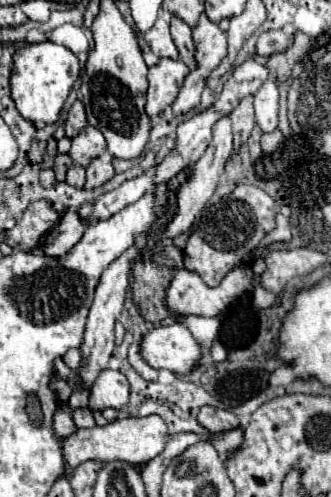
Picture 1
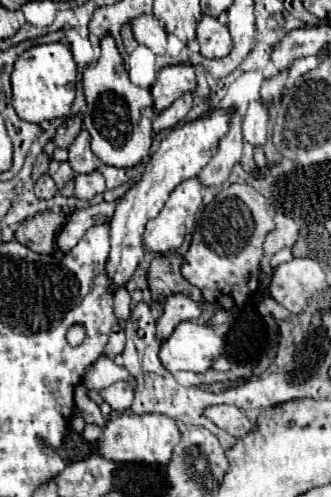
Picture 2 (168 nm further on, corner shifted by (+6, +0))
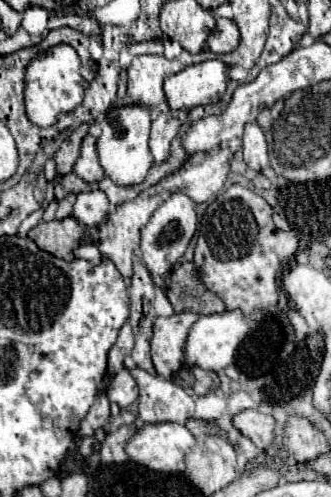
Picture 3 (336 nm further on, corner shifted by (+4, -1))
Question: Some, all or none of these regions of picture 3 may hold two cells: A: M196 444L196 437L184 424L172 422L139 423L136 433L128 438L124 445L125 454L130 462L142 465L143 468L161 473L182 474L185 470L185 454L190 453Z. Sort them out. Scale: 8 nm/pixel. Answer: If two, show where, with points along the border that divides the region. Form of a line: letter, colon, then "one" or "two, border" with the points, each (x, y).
A: one

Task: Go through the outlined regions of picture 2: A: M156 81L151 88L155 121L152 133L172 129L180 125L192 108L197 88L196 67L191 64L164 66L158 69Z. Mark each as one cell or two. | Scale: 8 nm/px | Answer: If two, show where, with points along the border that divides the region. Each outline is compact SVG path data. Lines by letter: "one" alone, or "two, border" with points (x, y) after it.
A: two, border (194, 94), (186, 91), (165, 109), (156, 113)

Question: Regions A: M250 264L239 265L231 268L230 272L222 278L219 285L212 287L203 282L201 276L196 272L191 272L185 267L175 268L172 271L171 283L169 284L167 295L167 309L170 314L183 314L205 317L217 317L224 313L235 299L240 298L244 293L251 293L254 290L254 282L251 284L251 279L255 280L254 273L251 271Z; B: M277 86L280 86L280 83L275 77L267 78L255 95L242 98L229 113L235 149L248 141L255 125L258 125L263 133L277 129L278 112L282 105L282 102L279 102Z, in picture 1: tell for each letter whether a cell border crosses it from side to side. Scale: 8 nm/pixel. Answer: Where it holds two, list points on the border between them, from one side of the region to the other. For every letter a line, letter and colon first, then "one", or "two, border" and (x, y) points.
A: one
B: two, border (254, 95), (253, 109), (256, 124)

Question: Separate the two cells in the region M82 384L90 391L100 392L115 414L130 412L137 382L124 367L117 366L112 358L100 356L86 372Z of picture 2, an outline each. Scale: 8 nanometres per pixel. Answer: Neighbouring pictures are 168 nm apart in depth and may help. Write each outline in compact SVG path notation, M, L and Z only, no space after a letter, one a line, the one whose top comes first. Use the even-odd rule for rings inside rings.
M102 355L93 364L93 367L86 372L82 384L90 391L97 390L97 392L100 392L119 381L127 382L133 389L137 386L134 376L130 375L124 367L117 366L112 358Z
M115 382L100 391L102 399L111 406L115 414L130 412L134 401L134 389L127 382Z

